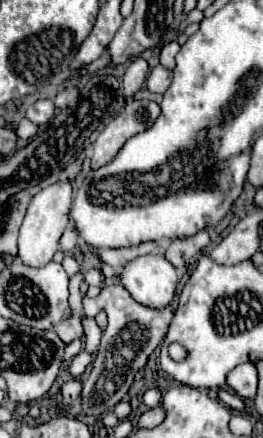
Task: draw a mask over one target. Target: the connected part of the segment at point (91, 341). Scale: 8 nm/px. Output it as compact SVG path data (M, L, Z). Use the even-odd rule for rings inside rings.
M86 318L81 321L86 336L85 351L91 354L97 351L102 336L102 331L94 320L94 318Z

